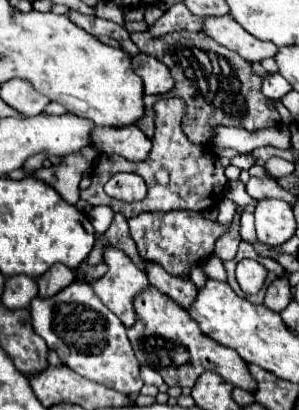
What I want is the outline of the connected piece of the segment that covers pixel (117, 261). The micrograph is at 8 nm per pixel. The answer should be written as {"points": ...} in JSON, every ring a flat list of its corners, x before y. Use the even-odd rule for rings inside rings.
{"points":[[115,247,105,251,103,261,109,265,109,271,91,287,95,295,107,305,107,309,111,309,125,327,131,327,135,323,133,301,137,295,149,289,147,275,139,271,133,261]]}

